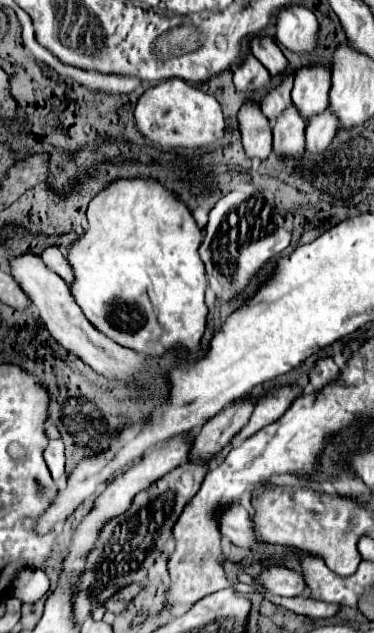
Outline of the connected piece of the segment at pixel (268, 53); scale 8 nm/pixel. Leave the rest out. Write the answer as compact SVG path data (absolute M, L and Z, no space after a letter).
M267 37L253 39L251 41L251 51L265 65L265 69L271 73L271 77L285 75L285 71L289 67L289 61L285 59L285 55L281 53L281 49L277 47L277 43L273 39L267 39Z

